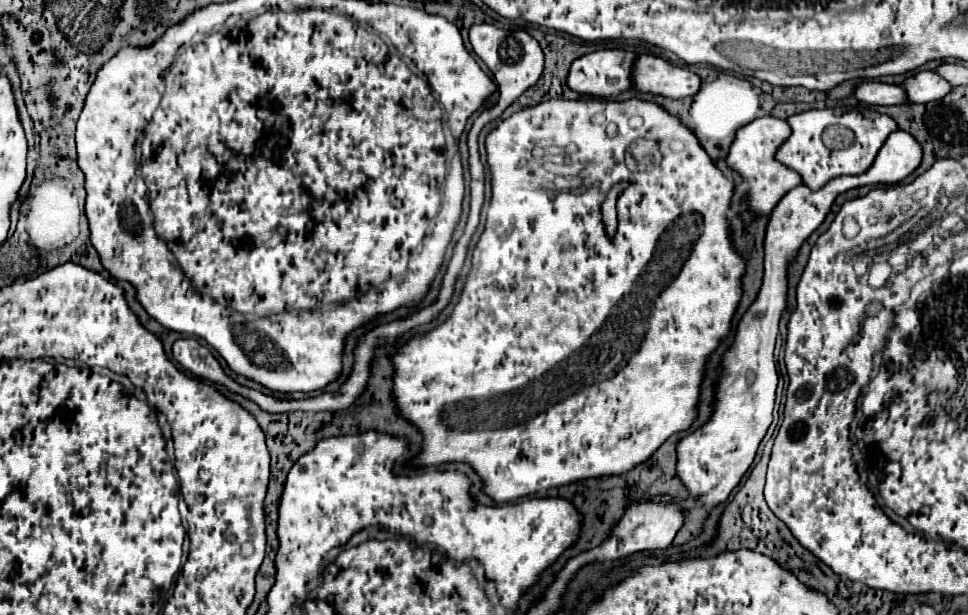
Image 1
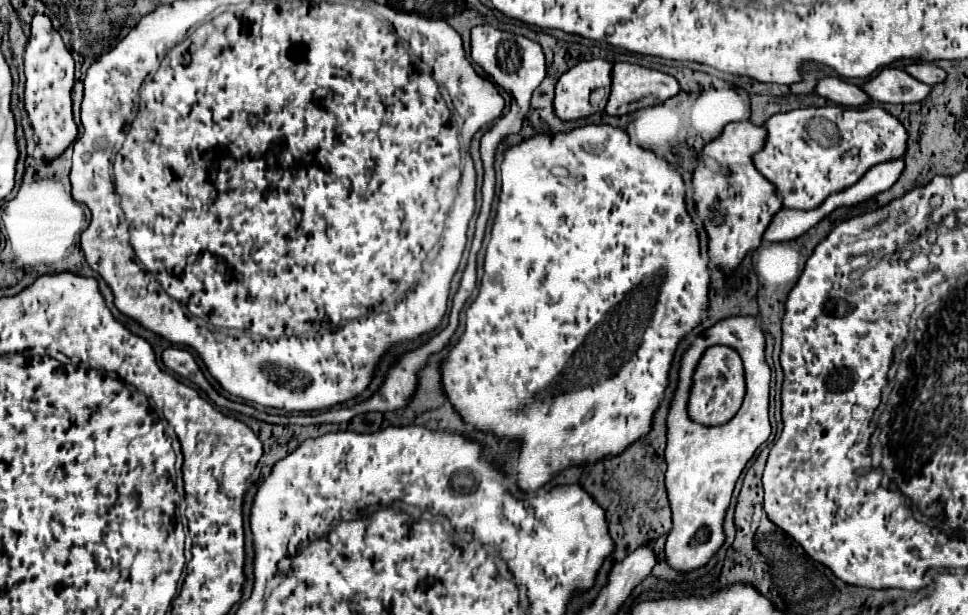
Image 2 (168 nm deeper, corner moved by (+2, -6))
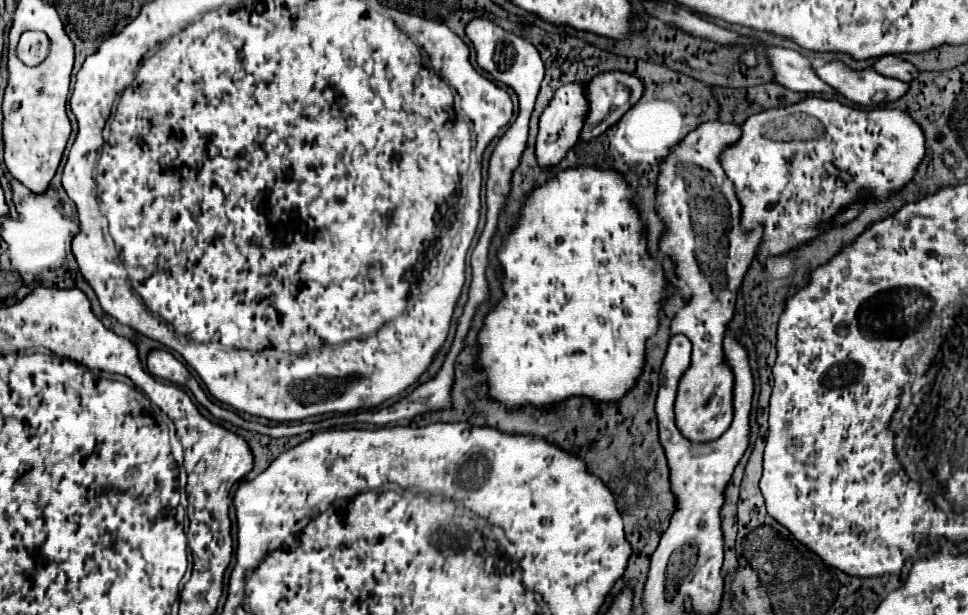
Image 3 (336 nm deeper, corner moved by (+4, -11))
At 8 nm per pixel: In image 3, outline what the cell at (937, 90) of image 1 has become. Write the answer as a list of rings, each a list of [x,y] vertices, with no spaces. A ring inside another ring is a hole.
[[[840,60],[826,62],[814,72],[838,94],[860,106],[874,106],[874,94],[878,92],[884,92],[884,100],[898,100],[898,96],[906,94],[906,82],[886,78],[874,70],[852,70]]]

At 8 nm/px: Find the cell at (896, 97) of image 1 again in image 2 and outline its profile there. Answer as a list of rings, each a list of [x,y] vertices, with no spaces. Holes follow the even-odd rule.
[[[836,77],[820,79],[816,91],[818,91],[818,95],[834,101],[836,105],[844,105],[844,107],[864,107],[866,103],[872,101],[868,97],[868,93],[864,89],[860,89],[858,85],[852,85],[848,81],[836,79]]]

